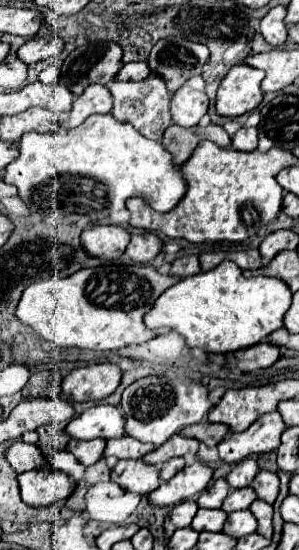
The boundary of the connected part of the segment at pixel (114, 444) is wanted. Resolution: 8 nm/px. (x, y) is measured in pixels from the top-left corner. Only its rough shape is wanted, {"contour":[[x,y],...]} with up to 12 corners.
{"contour":[[131,436],[109,440],[105,458],[141,458],[153,444]]}

